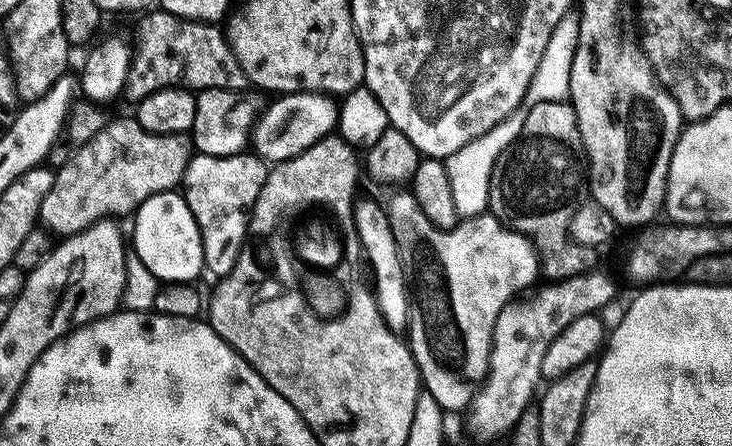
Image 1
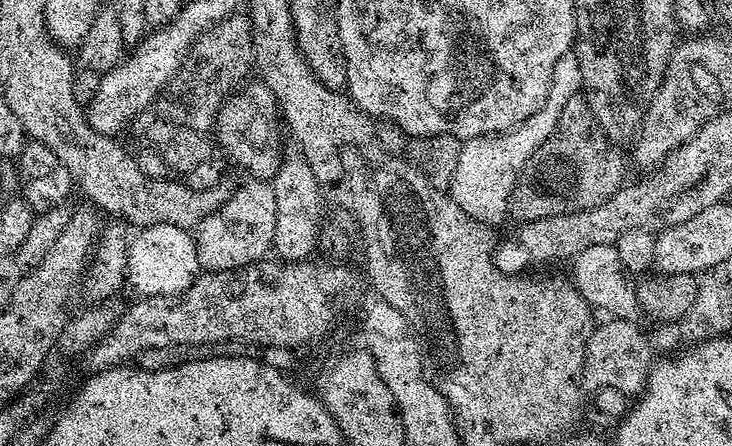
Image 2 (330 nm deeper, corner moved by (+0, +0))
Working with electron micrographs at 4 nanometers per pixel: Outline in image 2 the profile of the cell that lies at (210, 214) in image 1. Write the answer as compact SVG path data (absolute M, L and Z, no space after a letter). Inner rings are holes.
M249 179L248 184L240 188L240 192L233 191L228 201L218 210L211 212L195 229L196 253L198 262L204 272L225 272L235 268L245 268L248 264L265 259L273 251L274 242L274 190L271 183Z

